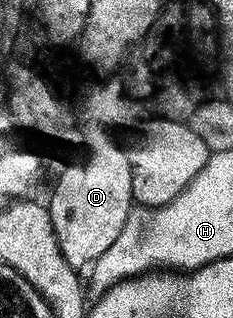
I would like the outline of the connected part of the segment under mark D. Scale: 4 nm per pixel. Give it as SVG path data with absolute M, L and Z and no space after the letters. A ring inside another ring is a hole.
M95 121L85 123L79 154L63 168L48 201L59 250L75 268L89 267L112 248L120 228L124 228L124 220L128 220L130 207L135 205L127 147L122 147L101 121Z

